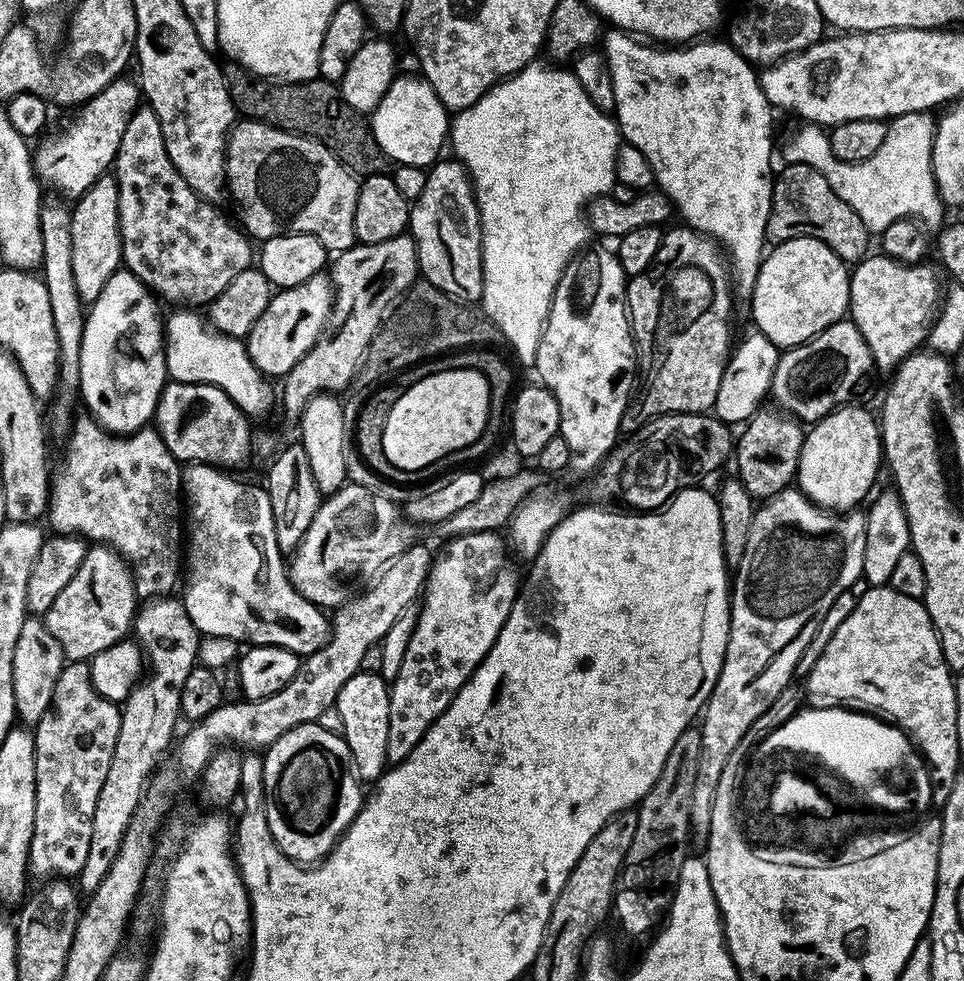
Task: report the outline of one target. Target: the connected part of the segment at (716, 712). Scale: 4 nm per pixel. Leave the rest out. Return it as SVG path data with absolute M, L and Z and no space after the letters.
M789 486L783 488L778 494L774 494L770 499L763 501L755 509L753 514L753 524L750 526L750 534L746 543L746 550L743 551L741 564L734 568L734 575L730 580L730 603L732 613L730 614L730 630L728 631L728 645L726 654L722 662L722 670L718 674L718 682L714 690L708 695L708 702L704 705L702 721L699 725L702 734L702 758L698 766L698 782L694 782L694 798L690 806L692 815L692 832L700 835L700 838L707 837L708 827L710 826L710 814L714 810L714 794L718 790L718 778L722 778L722 770L733 759L732 755L736 752L736 747L744 740L744 735L751 730L756 724L756 719L779 698L784 692L784 687L792 680L792 675L796 672L796 667L800 664L800 659L804 656L804 651L812 644L812 639L816 636L820 624L816 619L823 612L828 612L832 608L832 603L851 586L857 579L858 581L864 575L864 555L866 554L866 522L867 515L863 511L853 510L850 512L834 513L829 512L826 508L820 508L817 504L812 503L803 492L795 487Z

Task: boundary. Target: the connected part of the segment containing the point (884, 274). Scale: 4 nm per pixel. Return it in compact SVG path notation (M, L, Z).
M869 254L851 269L848 278L850 282L850 298L848 299L850 319L858 326L862 338L866 338L866 346L872 355L873 365L877 369L881 368L885 374L895 372L897 366L905 358L911 356L927 341L932 322L940 312L942 303L941 273L935 263L932 263L933 265L928 263L903 264L883 254Z

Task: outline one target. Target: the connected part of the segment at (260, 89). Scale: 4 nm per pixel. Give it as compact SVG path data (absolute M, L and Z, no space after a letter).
M232 62L229 65L229 68L223 69L224 78L228 81L228 92L241 117L316 140L326 150L330 150L330 154L336 156L345 167L361 177L374 176L385 171L386 157L373 138L371 127L361 113L343 100L335 83L331 84L325 78L295 82L277 82L272 78L254 79L252 73L239 64Z

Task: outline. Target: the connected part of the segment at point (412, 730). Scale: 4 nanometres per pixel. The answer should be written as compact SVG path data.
M471 532L465 536L453 536L447 543L448 545L445 546L444 553L441 556L439 553L433 559L432 568L428 572L428 579L424 581L418 626L414 626L414 634L410 638L410 646L406 646L406 658L402 658L402 670L398 674L398 678L391 681L390 684L390 734L386 738L386 754L388 755L389 765L401 764L410 754L410 750L414 750L414 746L418 746L422 734L426 734L426 730L430 730L433 722L444 713L446 706L450 706L450 702L456 697L460 687L471 678L472 671L479 666L481 659L486 658L486 654L494 646L494 642L510 614L512 604L516 601L518 576L516 580L516 572L512 569L513 561L510 559L510 552L506 547L506 540L503 535L496 532Z

